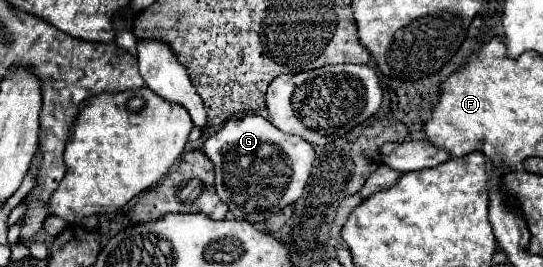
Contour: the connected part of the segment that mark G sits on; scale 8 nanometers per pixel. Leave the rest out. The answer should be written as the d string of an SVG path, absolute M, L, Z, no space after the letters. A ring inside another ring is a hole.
M261 115L227 121L205 141L203 153L215 165L215 189L219 199L229 207L235 219L249 223L267 221L283 207L295 203L303 193L315 161L315 151L305 139L281 133ZM253 167L257 167L257 173L253 173Z

